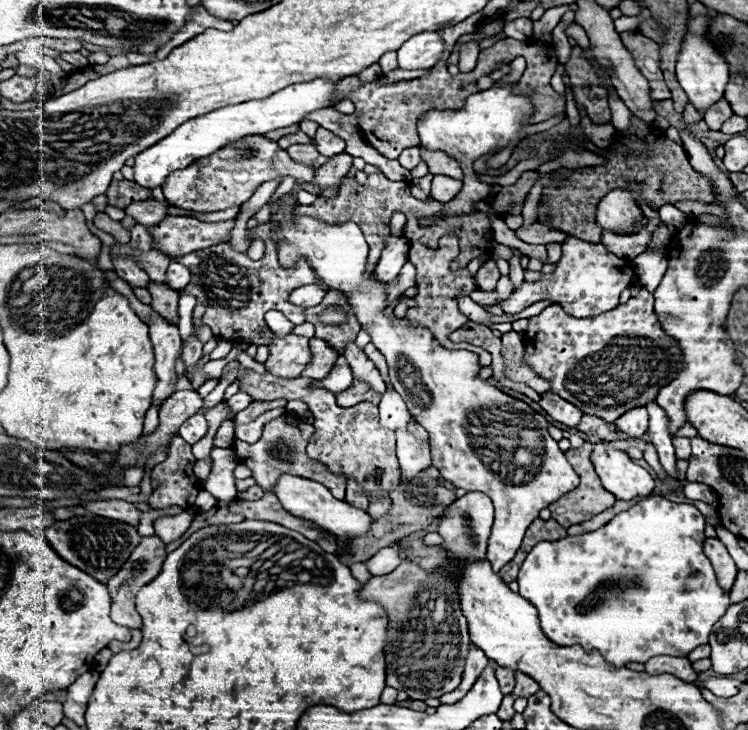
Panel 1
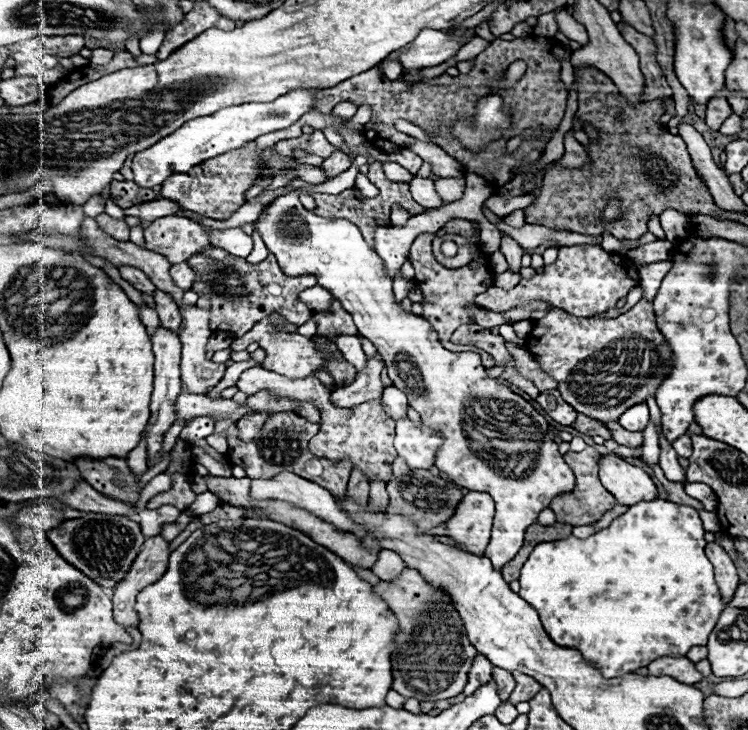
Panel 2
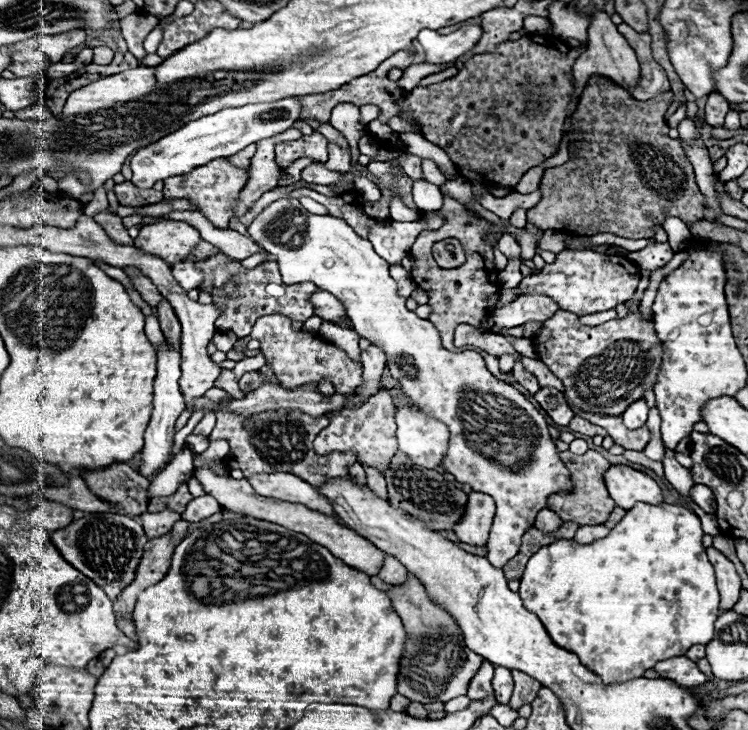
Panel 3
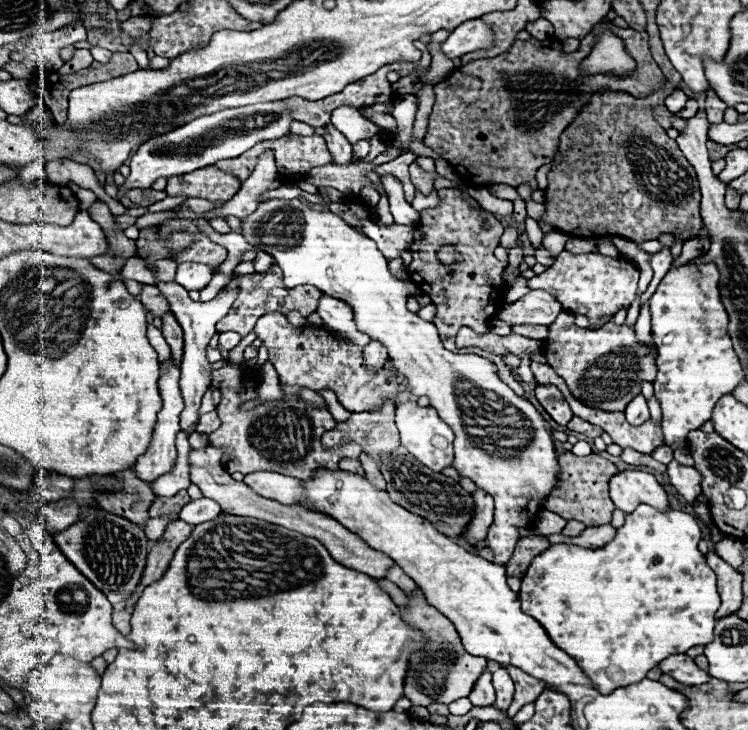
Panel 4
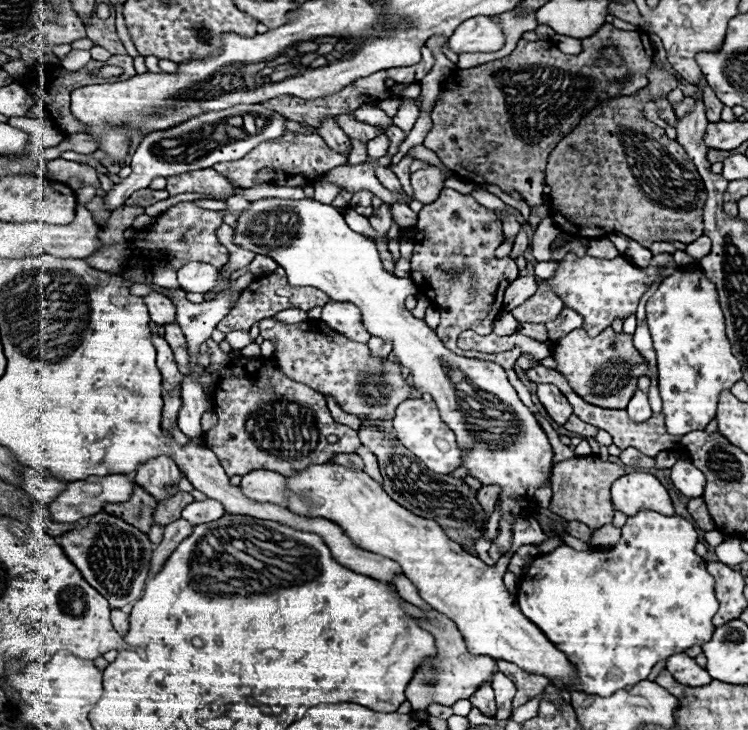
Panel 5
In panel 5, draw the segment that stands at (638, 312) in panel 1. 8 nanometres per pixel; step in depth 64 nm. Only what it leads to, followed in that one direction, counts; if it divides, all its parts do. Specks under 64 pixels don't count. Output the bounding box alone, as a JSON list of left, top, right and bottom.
[552,328,646,410]

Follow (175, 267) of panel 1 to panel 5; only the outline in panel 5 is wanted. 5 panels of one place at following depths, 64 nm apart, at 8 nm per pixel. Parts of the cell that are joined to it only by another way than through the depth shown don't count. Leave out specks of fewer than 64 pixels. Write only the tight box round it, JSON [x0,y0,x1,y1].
[178,262,218,292]

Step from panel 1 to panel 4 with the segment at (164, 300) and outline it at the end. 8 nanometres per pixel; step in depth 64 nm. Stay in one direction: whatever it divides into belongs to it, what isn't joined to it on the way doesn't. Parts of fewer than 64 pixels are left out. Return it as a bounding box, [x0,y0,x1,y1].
[162,314,182,364]

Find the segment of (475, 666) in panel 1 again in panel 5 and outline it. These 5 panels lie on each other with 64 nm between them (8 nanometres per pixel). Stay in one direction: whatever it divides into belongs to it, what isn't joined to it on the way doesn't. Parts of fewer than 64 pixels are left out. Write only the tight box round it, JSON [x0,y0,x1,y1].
[470,684,496,714]

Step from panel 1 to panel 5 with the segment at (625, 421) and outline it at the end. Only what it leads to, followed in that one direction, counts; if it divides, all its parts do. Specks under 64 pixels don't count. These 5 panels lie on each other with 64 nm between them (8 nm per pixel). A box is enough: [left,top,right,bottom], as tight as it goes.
[626,392,652,422]

